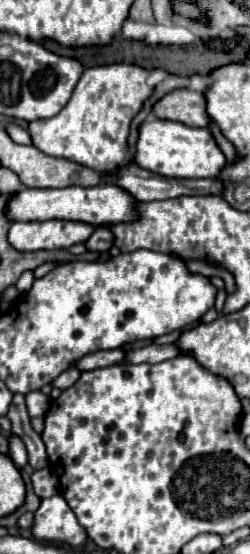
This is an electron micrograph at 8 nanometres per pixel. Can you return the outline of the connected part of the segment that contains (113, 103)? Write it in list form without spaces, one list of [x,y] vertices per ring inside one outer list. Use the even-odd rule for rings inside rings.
[[[126,63],[84,69],[70,101],[58,115],[30,121],[32,143],[46,155],[82,163],[98,173],[116,171],[130,161],[126,159],[130,121],[140,111],[144,99],[152,93],[152,87],[146,85],[146,77],[146,69]]]

